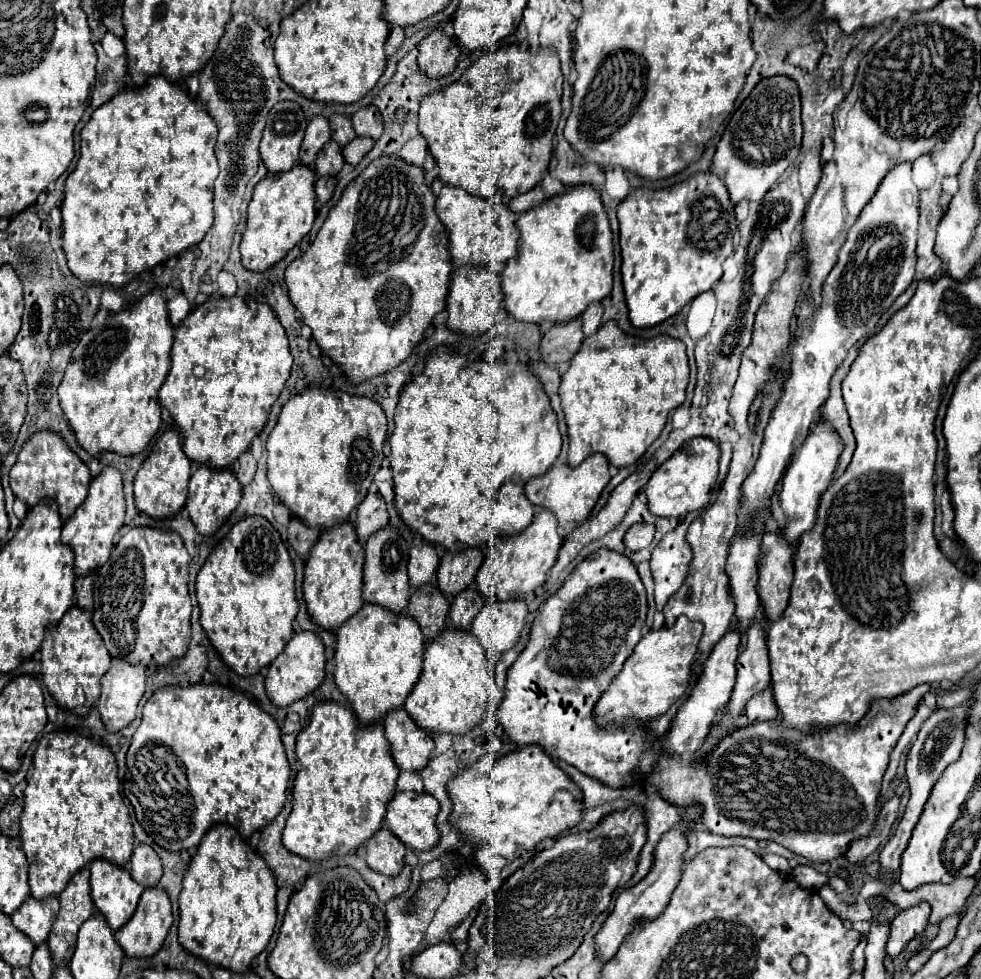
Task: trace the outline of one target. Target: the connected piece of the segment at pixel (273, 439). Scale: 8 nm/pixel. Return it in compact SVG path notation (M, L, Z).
M308 387L284 403L276 427L268 437L268 481L292 515L312 527L332 527L350 519L350 511L366 497L368 485L372 483L372 477L384 459L384 439L386 415L380 405L376 405L376 401L368 401L368 397L350 395L338 389Z

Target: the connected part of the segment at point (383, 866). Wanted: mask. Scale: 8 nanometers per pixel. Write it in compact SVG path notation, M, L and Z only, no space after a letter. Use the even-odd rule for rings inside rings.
M386 827L376 831L366 843L366 861L370 869L384 875L398 875L404 865L406 845Z

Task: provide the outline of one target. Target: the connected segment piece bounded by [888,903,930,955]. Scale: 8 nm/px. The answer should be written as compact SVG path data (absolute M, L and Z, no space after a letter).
M920 903L916 907L900 911L896 915L896 919L892 921L888 953L898 955L908 941L912 941L916 935L920 935L924 931L924 927L928 925L928 917L930 917L930 905L928 903Z

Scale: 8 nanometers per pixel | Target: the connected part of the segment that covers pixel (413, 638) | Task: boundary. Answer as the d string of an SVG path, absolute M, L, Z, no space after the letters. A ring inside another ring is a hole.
M364 603L342 627L336 629L336 671L334 681L350 701L362 723L378 723L384 713L404 705L406 695L422 671L424 637L420 627L406 613L392 613L376 603Z

